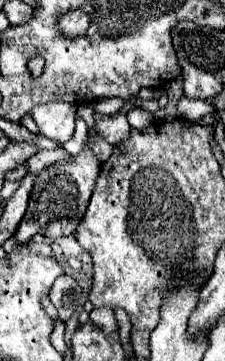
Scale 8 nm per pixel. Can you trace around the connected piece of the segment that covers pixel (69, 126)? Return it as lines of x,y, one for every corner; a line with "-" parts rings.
40,105
36,113
32,113
32,119
40,127
40,133
66,143
74,133
76,123
76,107
74,105

